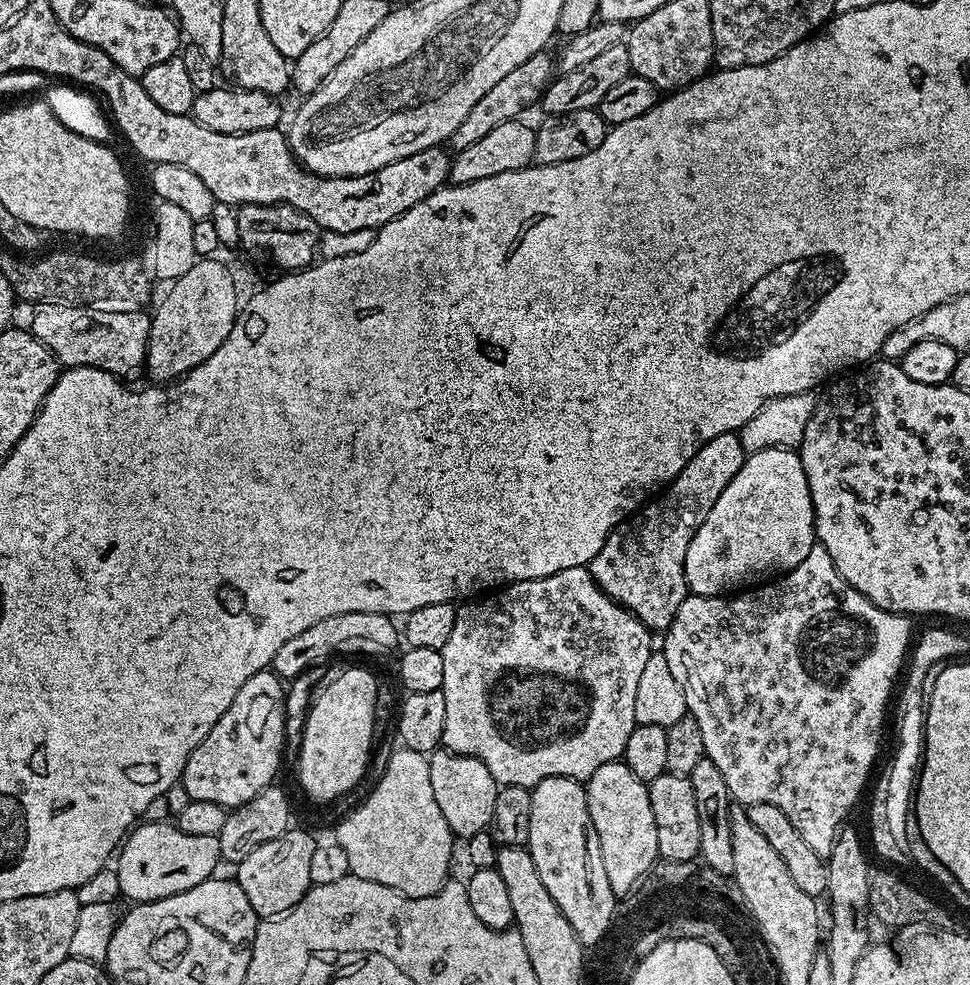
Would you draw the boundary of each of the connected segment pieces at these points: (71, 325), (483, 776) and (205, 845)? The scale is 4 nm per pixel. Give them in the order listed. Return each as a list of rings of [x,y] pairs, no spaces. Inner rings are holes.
[[[79,304],[35,305],[30,330],[55,355],[61,365],[70,368],[97,368],[123,378],[127,372],[143,365],[147,358],[152,317],[147,311],[114,314],[106,310],[82,308]]]
[[[437,750],[428,756],[430,766],[430,786],[434,789],[434,799],[446,826],[450,826],[453,837],[467,838],[485,831],[494,818],[494,802],[498,802],[501,785],[497,784],[494,774],[486,770],[478,758],[447,750]]]
[[[140,822],[121,843],[114,867],[121,893],[125,897],[128,895],[129,901],[147,902],[185,892],[204,880],[213,879],[215,872],[212,871],[220,863],[220,841],[217,837],[186,834],[172,822]]]

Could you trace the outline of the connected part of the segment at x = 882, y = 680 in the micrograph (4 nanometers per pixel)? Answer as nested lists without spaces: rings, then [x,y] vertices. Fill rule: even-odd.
[[[819,542],[813,544],[810,554],[806,554],[806,558],[802,558],[802,562],[798,562],[798,566],[794,566],[794,570],[784,573],[783,576],[773,579],[771,582],[765,582],[759,586],[753,587],[751,590],[740,590],[735,594],[726,596],[694,596],[689,594],[682,602],[682,606],[678,606],[678,614],[674,614],[674,622],[668,627],[668,631],[663,633],[662,651],[666,662],[670,662],[670,670],[674,674],[674,678],[678,678],[678,686],[682,686],[682,690],[686,694],[686,706],[688,707],[688,715],[694,717],[698,722],[698,727],[702,729],[702,746],[704,747],[705,757],[714,762],[714,766],[718,766],[718,771],[722,774],[722,778],[726,778],[726,790],[729,797],[735,803],[742,805],[757,804],[758,802],[770,802],[770,806],[778,806],[778,810],[782,810],[782,814],[786,814],[786,818],[790,818],[790,823],[794,825],[794,830],[798,830],[798,834],[802,834],[802,839],[814,850],[814,854],[827,858],[834,850],[834,842],[838,838],[840,829],[845,827],[848,815],[852,812],[852,807],[860,800],[860,795],[869,787],[868,775],[872,772],[872,763],[876,760],[876,755],[880,752],[880,731],[884,728],[884,711],[888,708],[888,699],[894,696],[894,688],[892,692],[892,683],[896,680],[896,675],[901,675],[902,665],[905,663],[906,657],[910,652],[910,641],[913,639],[912,628],[909,617],[899,616],[896,612],[887,612],[878,606],[874,606],[874,602],[870,602],[870,598],[866,598],[862,594],[858,594],[858,590],[854,590],[854,586],[850,586],[850,582],[846,582],[846,578],[842,578],[842,574],[838,574],[838,570],[834,566],[834,562],[830,558],[830,554],[826,554],[826,550]]]

